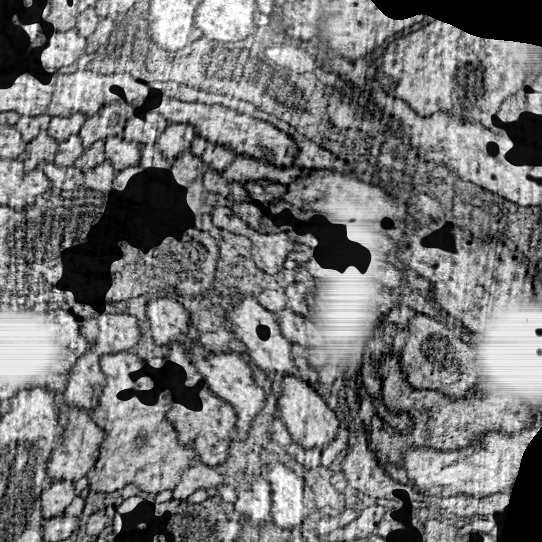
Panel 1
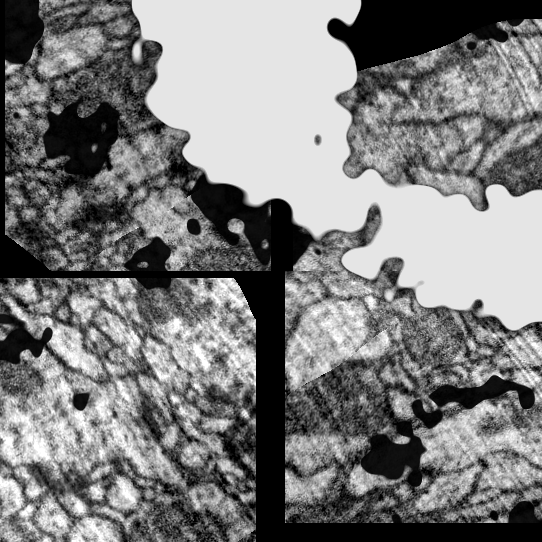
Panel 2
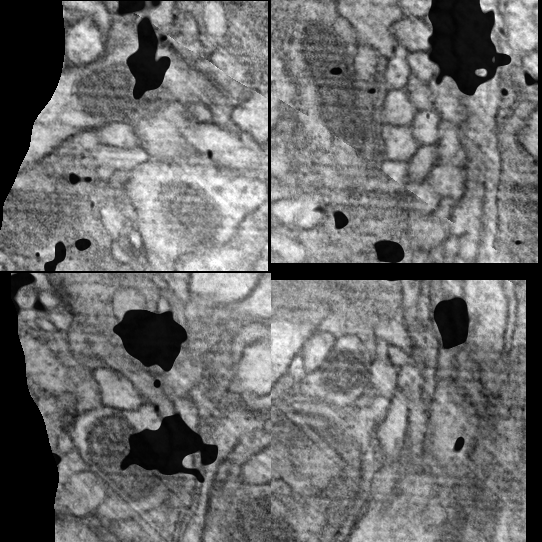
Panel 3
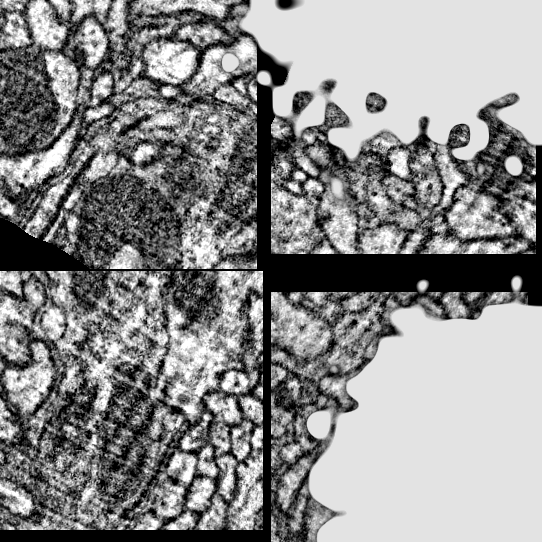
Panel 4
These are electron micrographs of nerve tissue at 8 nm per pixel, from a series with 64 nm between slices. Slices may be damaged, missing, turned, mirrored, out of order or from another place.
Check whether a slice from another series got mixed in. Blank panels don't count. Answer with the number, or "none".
2

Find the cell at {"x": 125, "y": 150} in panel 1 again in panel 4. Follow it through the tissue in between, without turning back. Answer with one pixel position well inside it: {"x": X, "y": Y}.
{"x": 202, "y": 491}

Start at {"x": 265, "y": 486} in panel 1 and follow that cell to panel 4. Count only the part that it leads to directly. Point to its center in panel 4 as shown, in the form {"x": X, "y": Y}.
{"x": 384, "y": 243}

